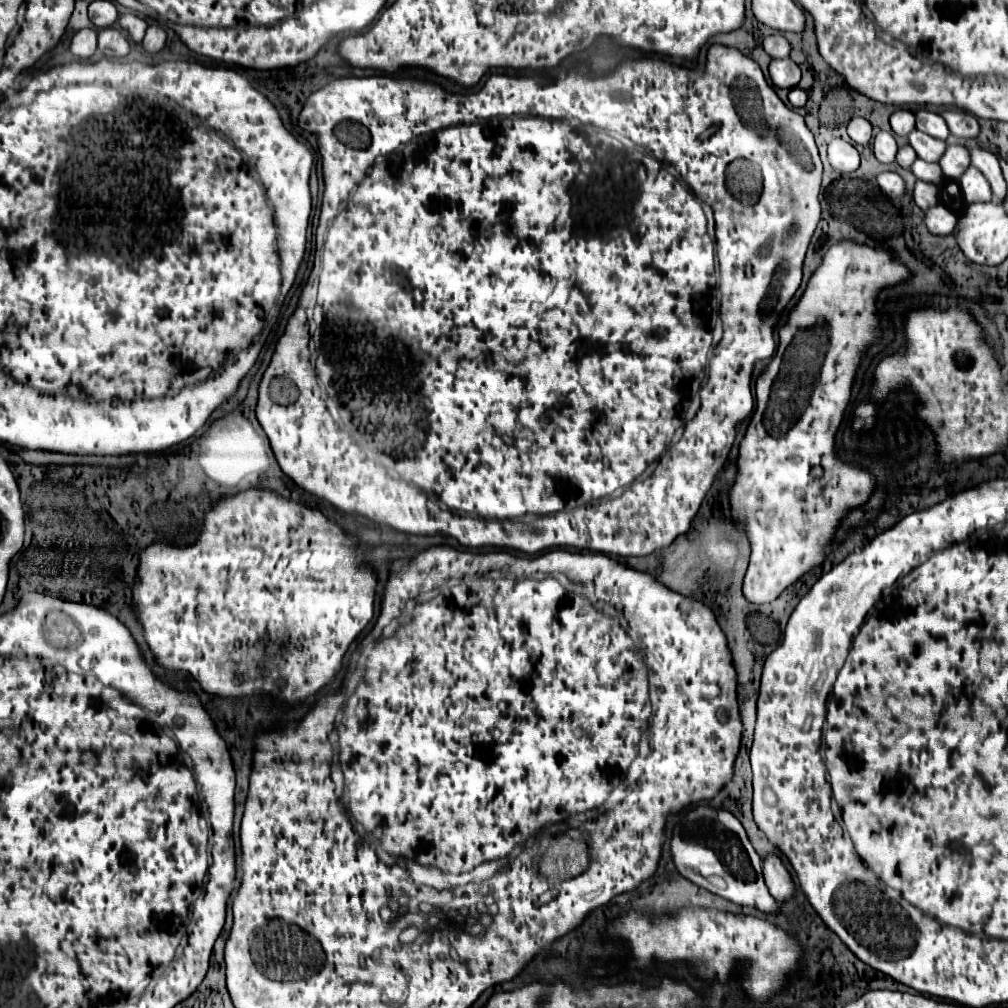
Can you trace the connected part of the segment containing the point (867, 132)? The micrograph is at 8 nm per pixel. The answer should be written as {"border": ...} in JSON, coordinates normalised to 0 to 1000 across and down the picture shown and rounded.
{"border":[[[847,116],[841,122],[841,134],[851,144],[861,144],[865,138],[865,124],[857,116]]]}

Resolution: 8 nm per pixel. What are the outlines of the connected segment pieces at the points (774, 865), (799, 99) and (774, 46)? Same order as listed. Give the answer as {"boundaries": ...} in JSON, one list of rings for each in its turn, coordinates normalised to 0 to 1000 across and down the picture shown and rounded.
{"boundaries":[[[[764,848],[758,852],[758,872],[764,888],[772,896],[778,896],[788,890],[788,874],[770,848]]],[[[788,86],[788,88],[784,88],[784,92],[782,92],[782,100],[784,100],[784,104],[786,106],[798,106],[800,104],[800,90],[798,88],[794,88],[794,86]]],[[[768,33],[768,35],[758,39],[758,51],[766,59],[778,59],[784,55],[784,43],[774,33]]]]}

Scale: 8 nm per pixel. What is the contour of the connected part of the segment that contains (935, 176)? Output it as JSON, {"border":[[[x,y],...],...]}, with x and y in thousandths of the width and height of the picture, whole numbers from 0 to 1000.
{"border":[[[909,158],[905,164],[905,172],[909,174],[909,178],[913,178],[917,182],[933,184],[937,180],[937,172],[935,172],[931,162],[919,162],[915,158]]]}

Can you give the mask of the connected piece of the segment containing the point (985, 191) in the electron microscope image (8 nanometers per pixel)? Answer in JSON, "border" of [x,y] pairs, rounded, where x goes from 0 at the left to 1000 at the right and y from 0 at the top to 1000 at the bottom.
{"border":[[[960,166],[960,170],[952,176],[952,186],[956,189],[958,201],[980,201],[984,199],[984,189],[978,176],[968,168]]]}

